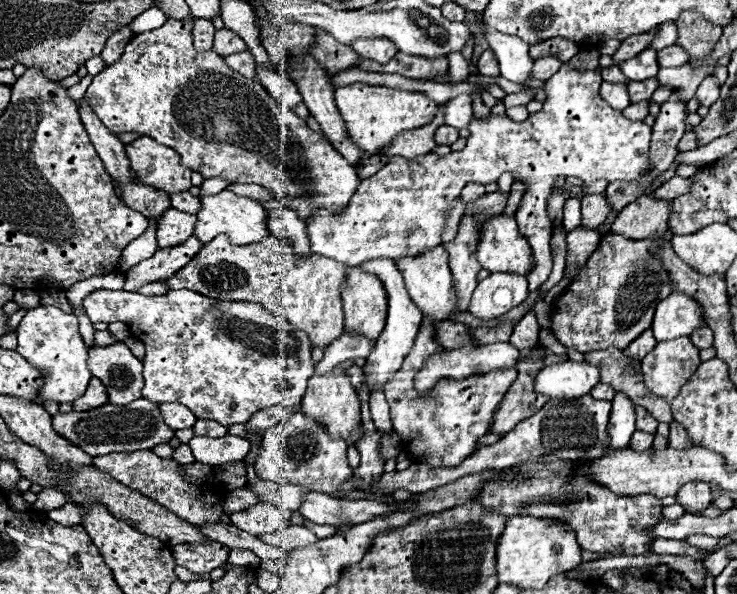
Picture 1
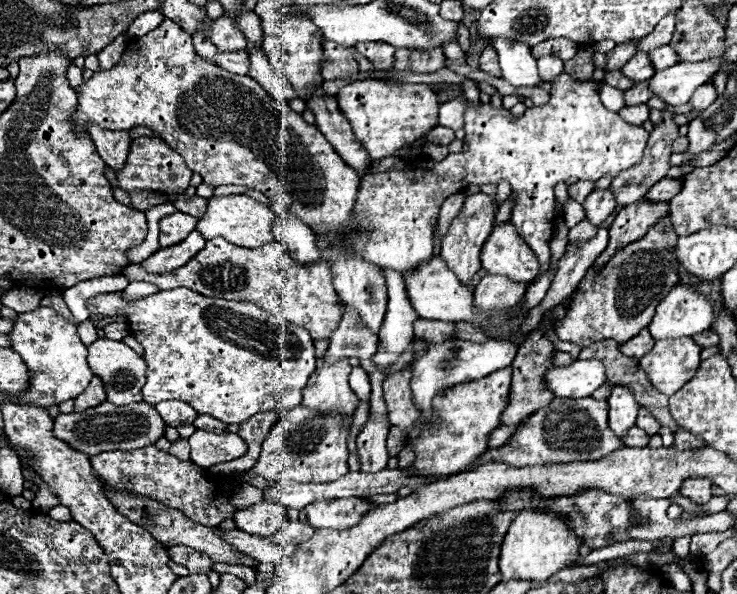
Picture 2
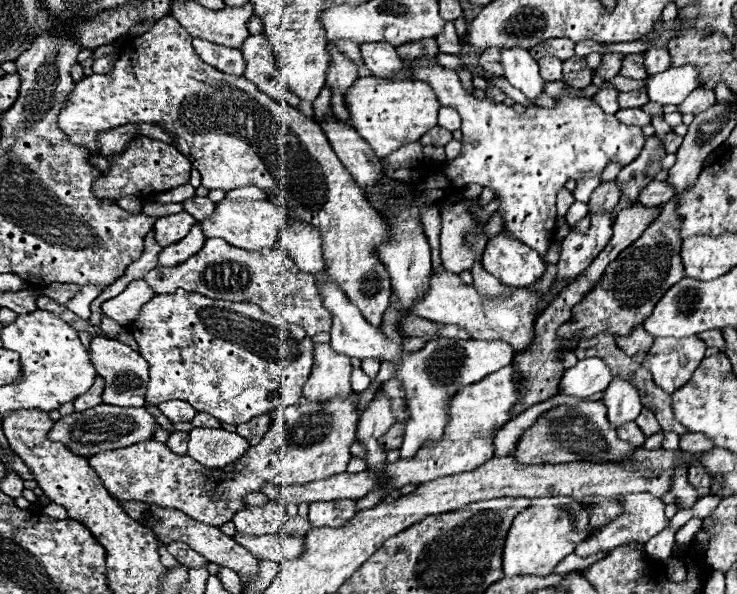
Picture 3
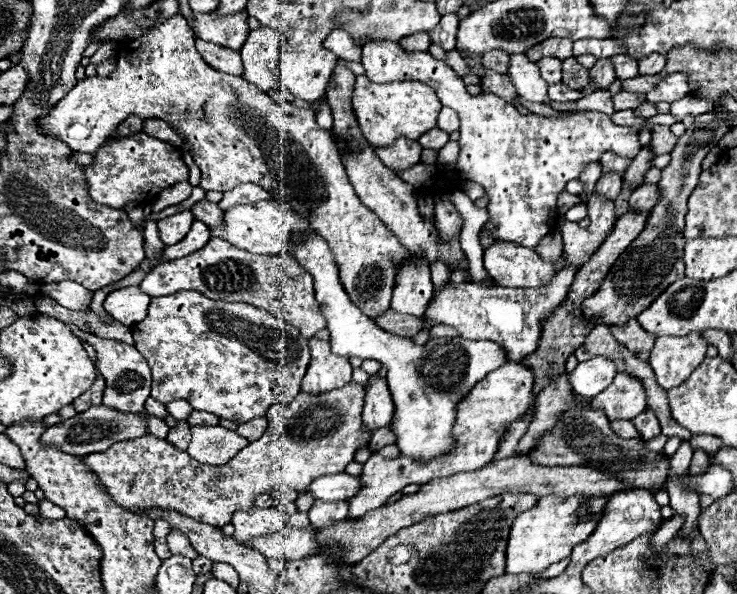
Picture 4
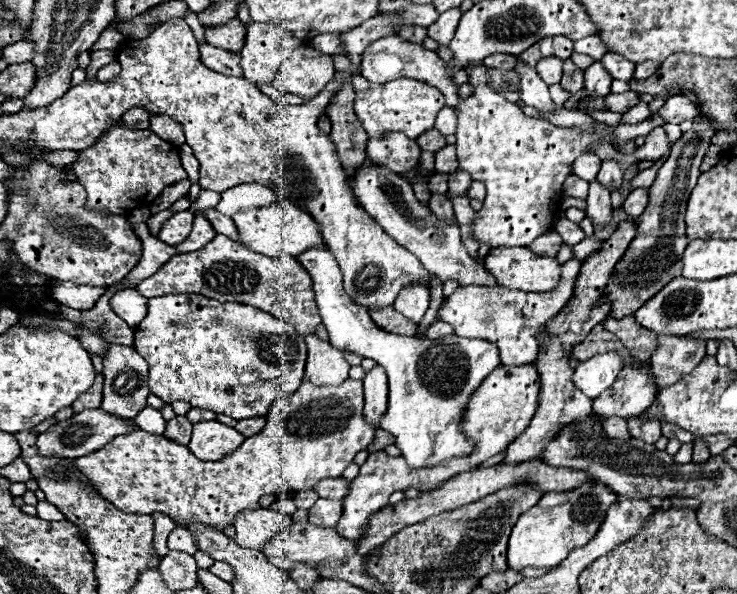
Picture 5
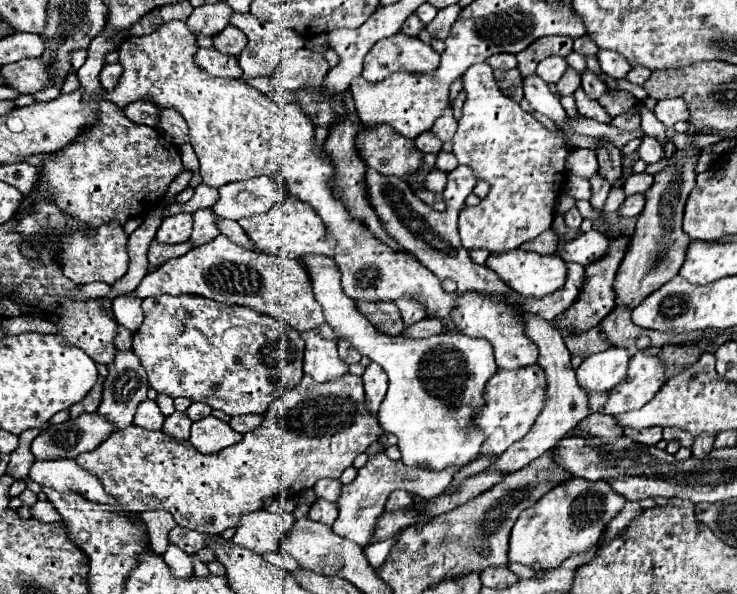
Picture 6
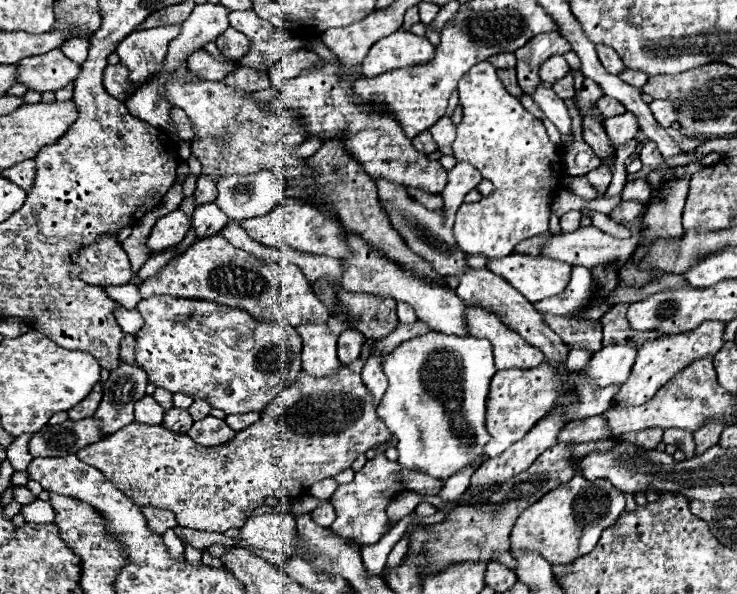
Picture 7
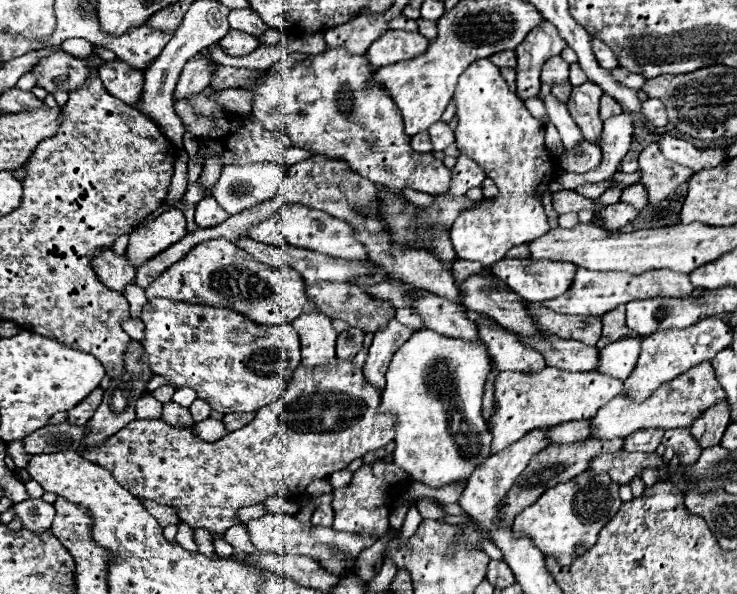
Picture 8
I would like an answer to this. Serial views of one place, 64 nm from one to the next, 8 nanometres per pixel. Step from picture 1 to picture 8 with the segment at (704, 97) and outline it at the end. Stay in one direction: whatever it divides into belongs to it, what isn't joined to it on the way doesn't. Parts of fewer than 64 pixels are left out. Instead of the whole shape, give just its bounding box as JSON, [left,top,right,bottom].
[642,98,668,126]

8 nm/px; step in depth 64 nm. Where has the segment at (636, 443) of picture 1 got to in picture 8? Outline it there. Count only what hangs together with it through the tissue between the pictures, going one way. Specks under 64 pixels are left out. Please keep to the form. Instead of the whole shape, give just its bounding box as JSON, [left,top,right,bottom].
[548,422,592,444]

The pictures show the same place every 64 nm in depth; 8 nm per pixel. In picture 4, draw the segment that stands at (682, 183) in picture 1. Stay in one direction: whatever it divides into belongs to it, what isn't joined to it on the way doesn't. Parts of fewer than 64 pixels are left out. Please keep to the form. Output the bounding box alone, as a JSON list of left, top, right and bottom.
[630,184,660,210]

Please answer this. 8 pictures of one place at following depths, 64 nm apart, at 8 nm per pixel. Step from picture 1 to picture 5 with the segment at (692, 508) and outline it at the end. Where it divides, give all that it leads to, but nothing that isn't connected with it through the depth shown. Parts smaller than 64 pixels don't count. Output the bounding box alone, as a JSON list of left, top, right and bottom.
[692,440,710,464]

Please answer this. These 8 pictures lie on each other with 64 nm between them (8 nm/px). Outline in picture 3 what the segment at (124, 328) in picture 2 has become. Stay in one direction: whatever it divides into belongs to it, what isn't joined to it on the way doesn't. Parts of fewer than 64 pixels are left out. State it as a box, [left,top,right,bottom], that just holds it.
[100,314,123,339]

